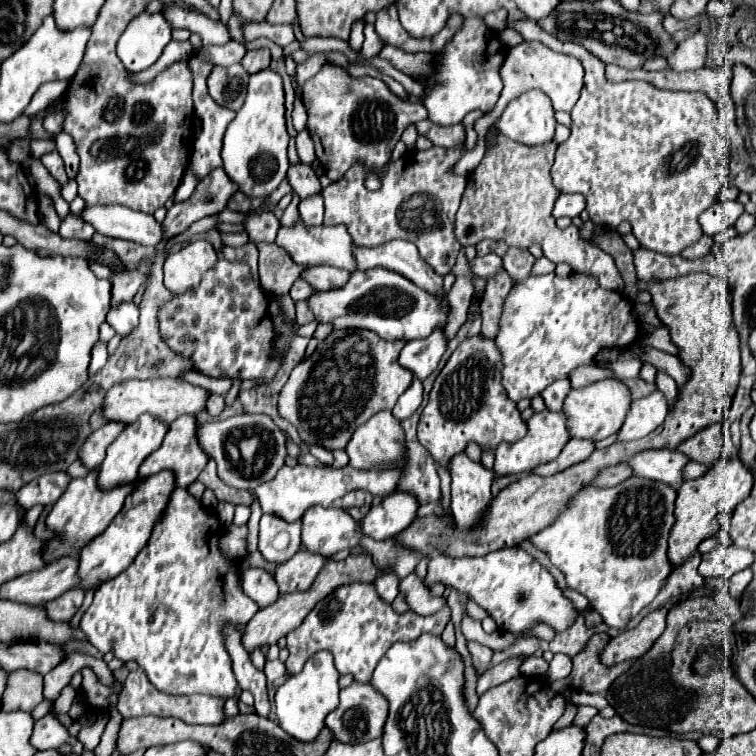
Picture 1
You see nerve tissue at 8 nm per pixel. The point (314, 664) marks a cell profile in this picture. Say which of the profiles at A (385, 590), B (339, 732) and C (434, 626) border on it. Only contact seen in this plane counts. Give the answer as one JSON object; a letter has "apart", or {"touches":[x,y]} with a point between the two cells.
{"A":"apart","B":{"touches":[335,709]},"C":{"touches":[312,655]}}

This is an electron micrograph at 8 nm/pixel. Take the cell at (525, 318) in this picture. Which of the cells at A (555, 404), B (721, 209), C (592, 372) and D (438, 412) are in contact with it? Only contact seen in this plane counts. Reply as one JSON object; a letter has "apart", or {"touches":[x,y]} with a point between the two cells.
{"A":{"touches":[553,382]},"B":"apart","C":{"touches":[583,365]},"D":{"touches":[499,373]}}

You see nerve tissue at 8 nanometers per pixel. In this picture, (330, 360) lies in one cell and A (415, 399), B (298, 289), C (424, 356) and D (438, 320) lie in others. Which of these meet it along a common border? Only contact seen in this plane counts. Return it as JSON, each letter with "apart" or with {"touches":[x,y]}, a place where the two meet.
{"A":{"touches":[401,395]},"B":"apart","C":{"touches":[401,365]},"D":{"touches":[371,331]}}

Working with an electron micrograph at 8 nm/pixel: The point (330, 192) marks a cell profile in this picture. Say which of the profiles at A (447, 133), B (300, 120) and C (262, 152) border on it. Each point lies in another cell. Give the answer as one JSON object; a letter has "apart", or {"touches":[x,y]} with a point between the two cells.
{"A":{"touches":[448,147]},"B":"apart","C":"apart"}

